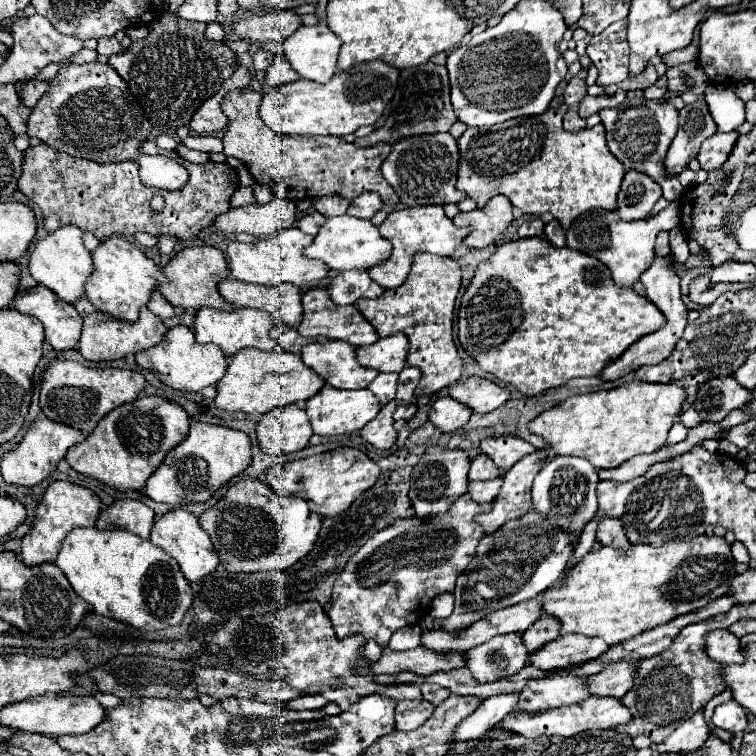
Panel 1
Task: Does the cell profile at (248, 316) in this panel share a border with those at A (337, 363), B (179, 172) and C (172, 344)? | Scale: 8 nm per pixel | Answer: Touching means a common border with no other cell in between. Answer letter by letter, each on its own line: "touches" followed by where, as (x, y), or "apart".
A: apart
B: apart
C: touches (209, 343)

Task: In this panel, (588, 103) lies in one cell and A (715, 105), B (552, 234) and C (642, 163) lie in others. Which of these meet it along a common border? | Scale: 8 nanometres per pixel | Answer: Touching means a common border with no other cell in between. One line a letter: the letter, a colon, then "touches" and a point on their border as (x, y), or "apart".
A: apart
B: apart
C: touches (613, 107)

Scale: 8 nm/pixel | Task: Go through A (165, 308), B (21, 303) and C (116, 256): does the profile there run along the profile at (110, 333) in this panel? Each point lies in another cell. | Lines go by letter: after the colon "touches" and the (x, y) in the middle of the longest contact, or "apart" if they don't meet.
A: touches (154, 313)
B: touches (81, 332)
C: touches (122, 319)

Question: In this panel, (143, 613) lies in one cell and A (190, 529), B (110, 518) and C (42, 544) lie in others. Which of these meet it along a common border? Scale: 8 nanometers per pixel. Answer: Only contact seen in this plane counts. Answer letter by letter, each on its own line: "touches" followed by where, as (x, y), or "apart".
A: touches (172, 557)
B: touches (124, 529)
C: touches (69, 533)

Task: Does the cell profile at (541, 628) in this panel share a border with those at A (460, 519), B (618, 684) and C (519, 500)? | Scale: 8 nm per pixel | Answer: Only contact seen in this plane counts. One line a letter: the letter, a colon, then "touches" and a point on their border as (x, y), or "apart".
A: apart
B: apart
C: apart

